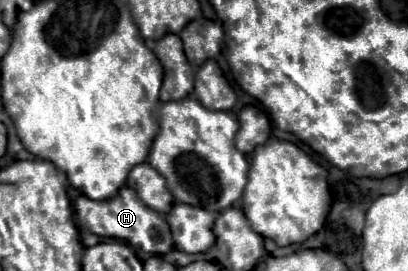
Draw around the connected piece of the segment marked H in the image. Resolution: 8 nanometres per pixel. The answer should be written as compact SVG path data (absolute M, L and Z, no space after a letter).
M122 187L116 197L106 199L106 201L94 201L94 199L88 199L86 195L80 195L74 203L74 209L76 209L78 225L92 231L94 235L122 239L122 241L130 243L132 247L138 247L138 249L142 249L146 253L154 253L154 255L164 255L174 247L170 227L168 227L164 215L146 207L138 199L138 195L134 195L134 191L130 187Z

